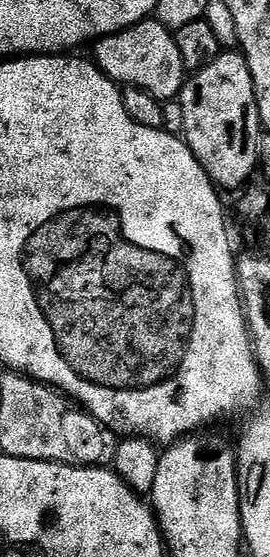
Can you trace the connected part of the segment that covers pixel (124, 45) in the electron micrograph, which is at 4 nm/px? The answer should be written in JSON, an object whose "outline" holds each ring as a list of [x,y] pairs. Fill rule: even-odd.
{"outline":[[[145,19],[113,37],[101,37],[95,42],[94,64],[121,86],[146,91],[161,103],[174,101],[181,96],[185,88],[183,85],[186,85],[184,53],[180,50],[176,37],[177,34],[172,29],[157,19]]]}

